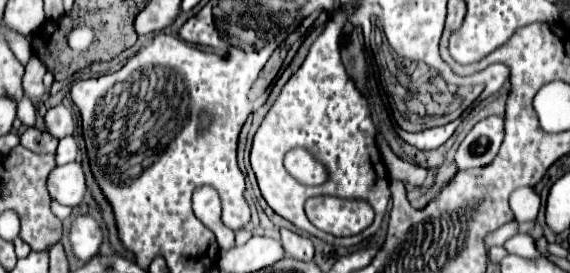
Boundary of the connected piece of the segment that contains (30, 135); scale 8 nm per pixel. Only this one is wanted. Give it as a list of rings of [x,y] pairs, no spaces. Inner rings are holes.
[[[28,128],[22,136],[20,136],[20,144],[32,152],[38,152],[38,154],[52,154],[56,152],[56,146],[58,146],[58,138],[50,136],[48,132],[42,132],[42,130],[36,130],[36,128]]]

